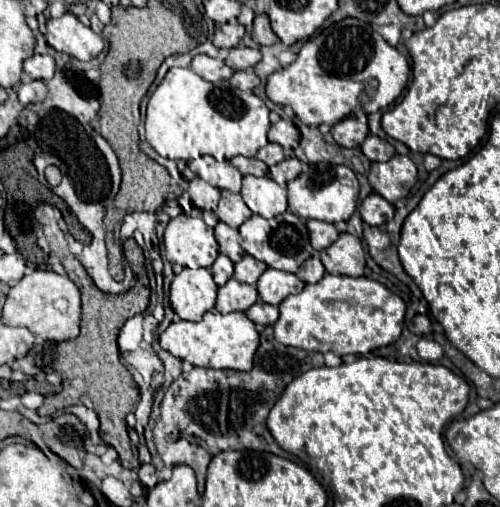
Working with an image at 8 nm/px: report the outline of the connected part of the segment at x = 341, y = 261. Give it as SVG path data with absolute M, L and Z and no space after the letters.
M342 233L330 247L320 251L320 261L328 273L360 277L364 273L364 247L356 235Z

